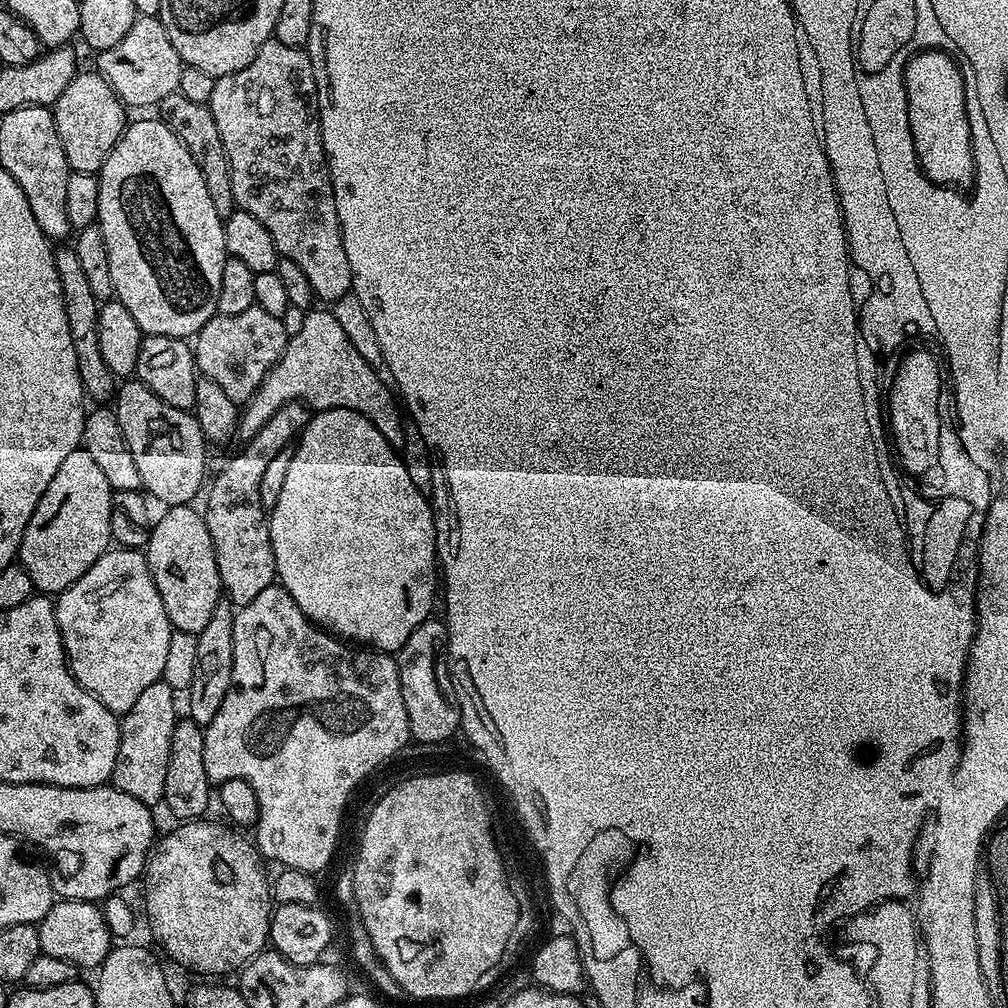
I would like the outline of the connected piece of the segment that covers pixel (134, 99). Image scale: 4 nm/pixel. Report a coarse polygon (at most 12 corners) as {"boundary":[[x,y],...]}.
{"boundary":[[137,15],[95,71],[125,105],[159,105],[186,67],[166,26]]}

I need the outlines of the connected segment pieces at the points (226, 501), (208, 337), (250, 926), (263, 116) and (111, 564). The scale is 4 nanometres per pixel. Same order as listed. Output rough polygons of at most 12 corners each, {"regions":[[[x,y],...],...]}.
{"regions":[[[283,404],[217,474],[206,519],[233,601],[277,579],[266,466],[307,426]],[[217,314],[194,337],[199,375],[247,405],[288,347],[279,316]],[[197,818],[159,837],[146,917],[189,973],[270,940],[257,845]],[[267,40],[219,77],[237,209],[327,302],[354,273],[316,71]],[[116,546],[54,607],[112,712],[163,677],[174,629],[143,551]]]}

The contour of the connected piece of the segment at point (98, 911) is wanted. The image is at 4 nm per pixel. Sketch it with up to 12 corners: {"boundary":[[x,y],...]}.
{"boundary":[[57,899],[40,951],[99,969],[114,947],[103,907]]}

